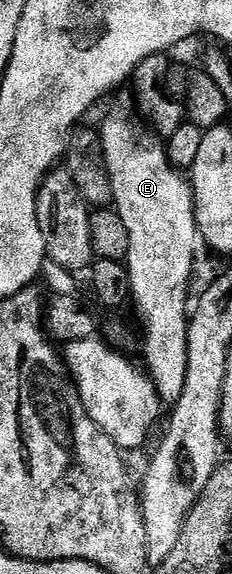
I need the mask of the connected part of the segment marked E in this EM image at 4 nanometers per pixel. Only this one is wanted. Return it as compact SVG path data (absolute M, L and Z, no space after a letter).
M116 111L113 115L108 115L104 119L104 124L98 131L98 147L102 152L102 162L104 169L108 173L108 179L112 182L112 203L114 210L122 217L122 225L126 225L126 233L130 237L130 249L126 266L128 268L128 289L130 292L131 306L136 306L136 315L140 318L140 323L144 326L144 363L146 374L156 387L156 392L160 394L160 401L165 405L174 405L182 397L182 387L186 385L186 369L188 368L188 320L190 318L190 299L188 303L188 286L192 283L192 270L196 267L196 243L198 247L198 232L196 229L196 202L192 200L192 188L189 180L184 179L168 164L168 155L160 147L155 147L152 143L143 143L136 137L136 127L128 120L128 115L124 111Z

